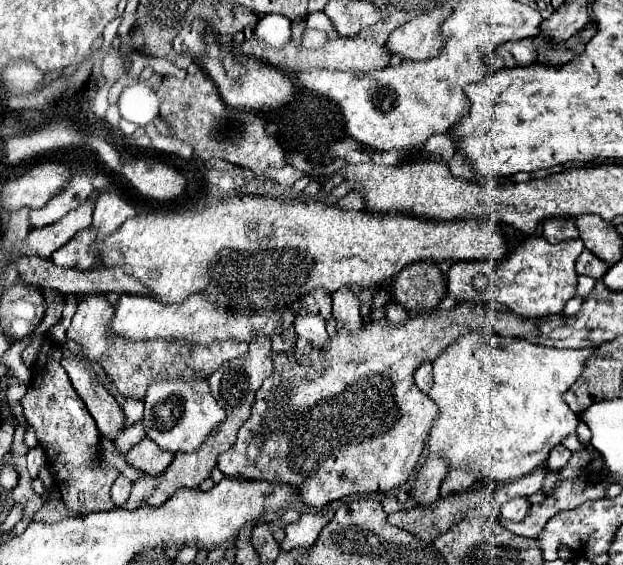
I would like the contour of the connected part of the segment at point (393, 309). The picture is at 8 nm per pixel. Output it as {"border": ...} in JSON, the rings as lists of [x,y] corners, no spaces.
{"border":[[[390,303],[390,305],[386,307],[386,319],[388,319],[390,323],[404,325],[404,323],[408,321],[408,313],[406,313],[406,309],[404,309],[402,305],[398,305],[398,303]]]}

